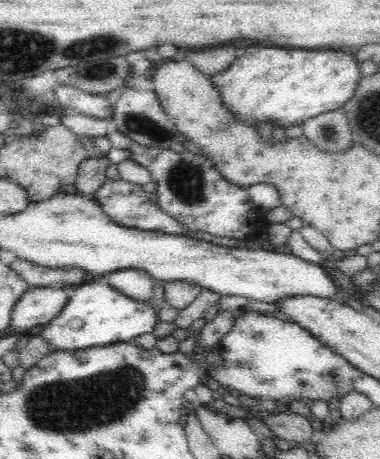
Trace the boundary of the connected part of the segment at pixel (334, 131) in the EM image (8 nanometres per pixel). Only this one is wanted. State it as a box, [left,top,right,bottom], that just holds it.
[302,109,356,152]

